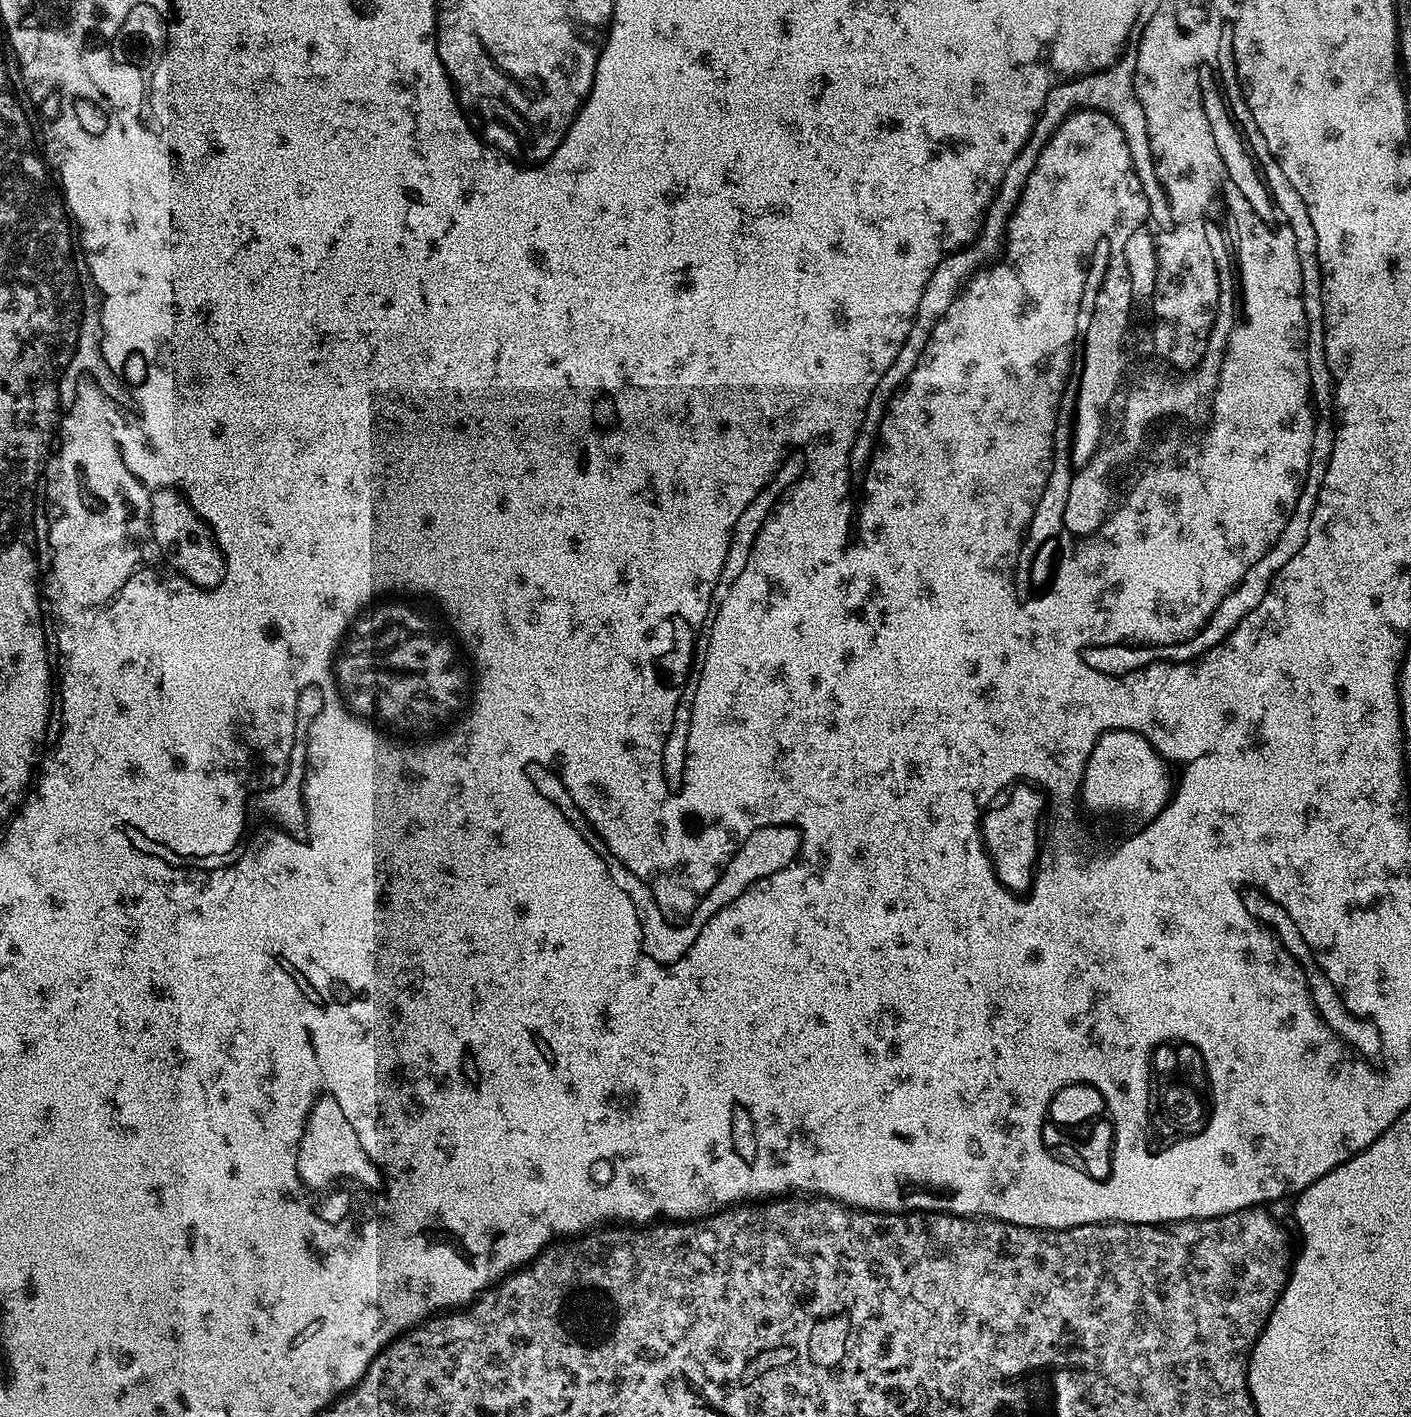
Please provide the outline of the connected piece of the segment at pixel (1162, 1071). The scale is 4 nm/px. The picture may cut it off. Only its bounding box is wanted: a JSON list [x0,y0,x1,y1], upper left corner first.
[1144,1036,1216,1154]

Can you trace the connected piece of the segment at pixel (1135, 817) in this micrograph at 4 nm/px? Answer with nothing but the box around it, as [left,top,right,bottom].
[976,724,1192,900]

